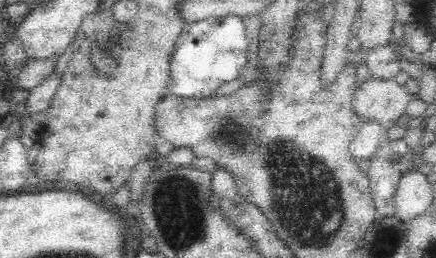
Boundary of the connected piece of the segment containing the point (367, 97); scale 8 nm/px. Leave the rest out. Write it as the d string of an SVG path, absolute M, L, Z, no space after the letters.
M365 80L359 86L352 102L353 113L361 121L361 126L371 123L379 125L387 134L393 126L397 126L399 118L407 114L406 110L411 96L395 81Z

